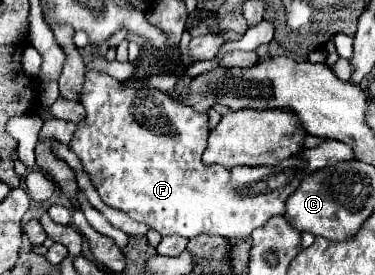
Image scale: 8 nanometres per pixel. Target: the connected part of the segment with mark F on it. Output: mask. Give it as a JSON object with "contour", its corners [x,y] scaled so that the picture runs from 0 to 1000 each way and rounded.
{"contour":[[[229,273],[213,338],[213,375],[229,396],[229,425],[208,440],[192,491],[187,542],[213,571],[224,622],[240,636],[267,724],[336,775],[368,811],[389,811],[427,855],[523,862],[533,847],[592,855],[613,869],[661,862],[677,833],[699,825],[720,789],[752,782],[763,716],[795,680],[795,665],[843,615],[891,600],[901,585],[944,578],[939,535],[907,513],[869,513],[853,535],[811,542],[800,564],[752,593],[752,607],[624,607],[544,600],[539,556],[560,491],[555,411],[528,411],[507,382],[485,382],[469,345],[448,345],[427,324],[363,324],[336,316],[293,273]]]}

